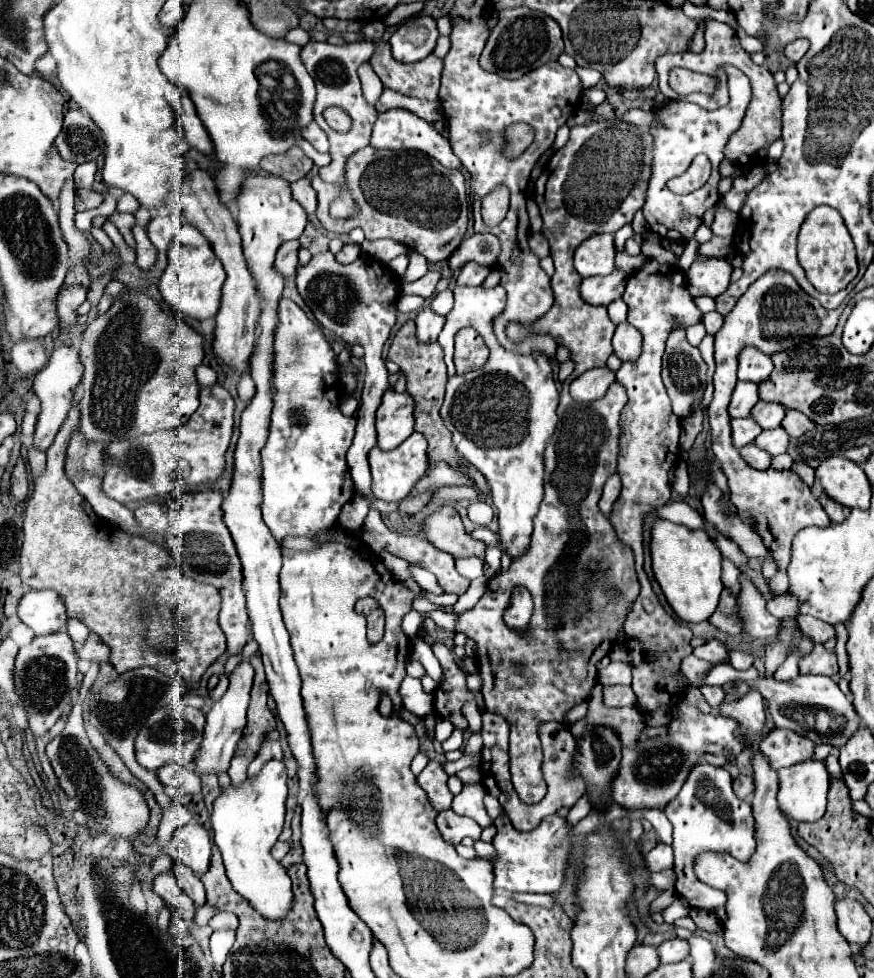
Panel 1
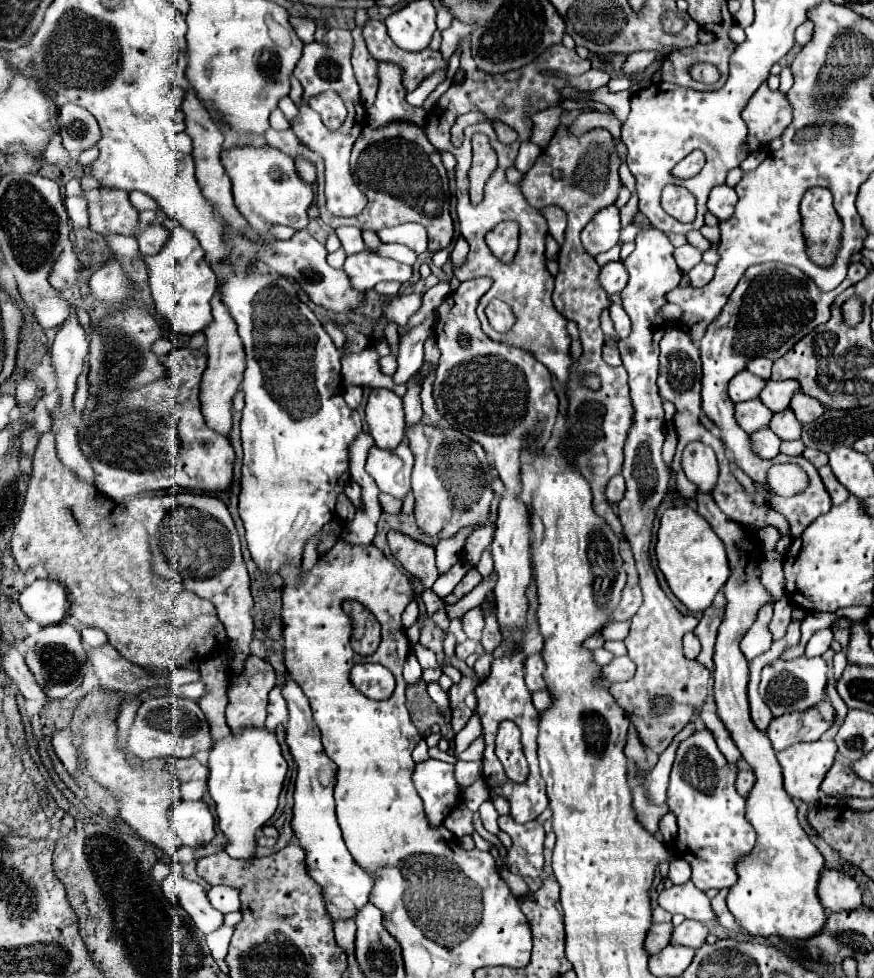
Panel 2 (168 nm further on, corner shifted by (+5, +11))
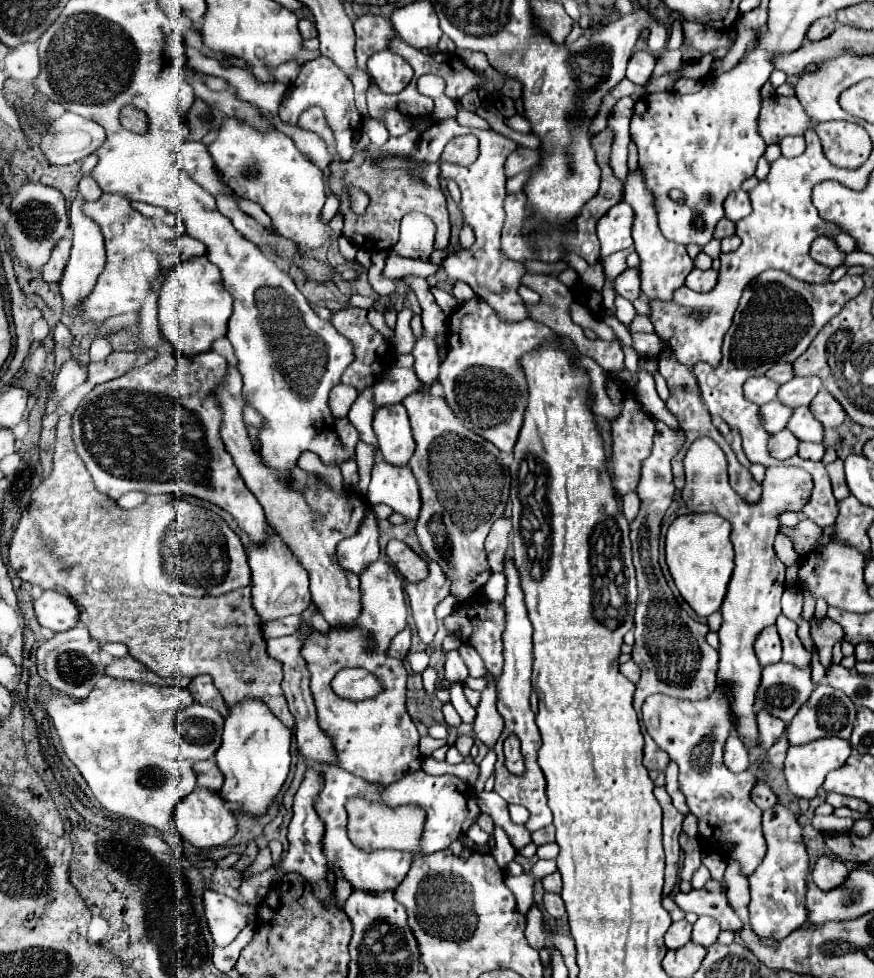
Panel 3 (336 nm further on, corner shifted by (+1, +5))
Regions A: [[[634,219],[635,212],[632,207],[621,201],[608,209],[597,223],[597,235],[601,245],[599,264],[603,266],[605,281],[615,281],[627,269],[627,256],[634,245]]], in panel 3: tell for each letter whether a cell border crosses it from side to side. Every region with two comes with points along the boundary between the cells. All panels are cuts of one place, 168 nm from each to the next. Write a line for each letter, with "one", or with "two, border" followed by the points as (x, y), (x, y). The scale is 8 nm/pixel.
A: two, border (631, 249), (619, 250), (601, 258)

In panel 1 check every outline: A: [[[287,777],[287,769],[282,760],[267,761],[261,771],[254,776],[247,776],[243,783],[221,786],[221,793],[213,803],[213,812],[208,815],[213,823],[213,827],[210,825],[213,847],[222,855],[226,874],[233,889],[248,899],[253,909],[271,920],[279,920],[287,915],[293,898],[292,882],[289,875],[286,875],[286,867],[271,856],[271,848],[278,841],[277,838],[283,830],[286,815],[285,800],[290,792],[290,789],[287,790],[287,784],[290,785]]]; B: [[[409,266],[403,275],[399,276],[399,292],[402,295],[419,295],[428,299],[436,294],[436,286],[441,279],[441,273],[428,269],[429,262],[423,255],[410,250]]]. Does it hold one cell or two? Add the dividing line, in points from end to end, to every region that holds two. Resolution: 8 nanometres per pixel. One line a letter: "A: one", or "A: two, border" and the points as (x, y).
A: one
B: two, border (428, 269), (416, 280), (401, 284)

